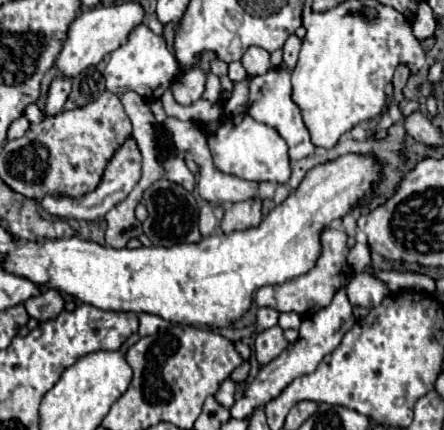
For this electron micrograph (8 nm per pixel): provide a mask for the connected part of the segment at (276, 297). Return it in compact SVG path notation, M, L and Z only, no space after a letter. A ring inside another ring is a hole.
M334 227L326 229L322 233L322 255L316 263L316 267L312 271L308 271L306 275L292 279L288 283L282 285L268 285L268 287L260 287L254 295L254 301L258 303L258 307L274 307L278 311L296 311L302 317L312 317L316 311L328 307L328 303L332 303L332 295L348 285L348 281L352 279L352 267L346 261L348 255L348 245L346 245L348 235L344 231L338 231Z

